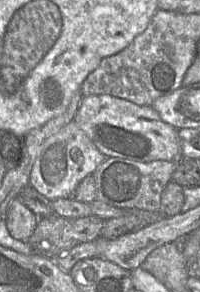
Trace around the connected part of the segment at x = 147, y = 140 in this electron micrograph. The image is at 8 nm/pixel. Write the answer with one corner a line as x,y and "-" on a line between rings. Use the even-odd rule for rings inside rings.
111,95
84,96
74,121
105,157
139,162
173,161
181,156
178,129
160,119
151,106
140,106

